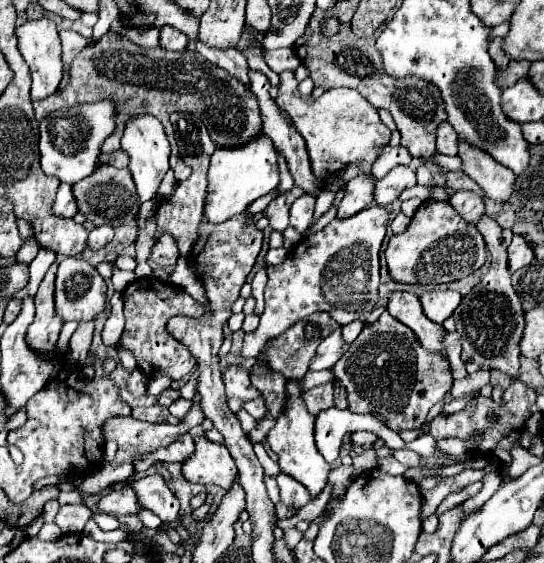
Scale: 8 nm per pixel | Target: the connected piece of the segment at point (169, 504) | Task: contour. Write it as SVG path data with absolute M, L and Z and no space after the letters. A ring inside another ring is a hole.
M161 474L145 476L139 480L133 480L133 482L121 480L121 482L113 482L109 486L109 490L123 490L123 488L131 488L135 492L137 500L141 502L141 506L149 508L163 522L175 522L179 518L179 500L167 488Z

